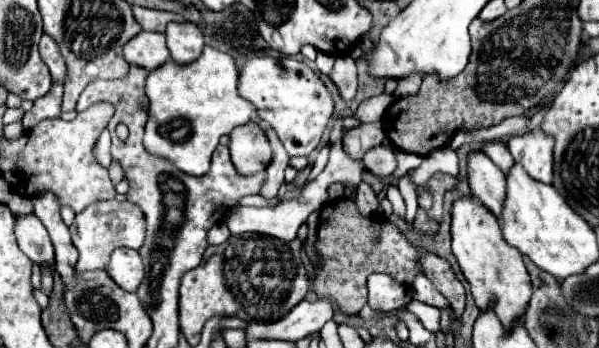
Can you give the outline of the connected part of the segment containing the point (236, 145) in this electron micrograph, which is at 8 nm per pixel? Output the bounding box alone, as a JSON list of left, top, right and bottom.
[231,121,271,175]

